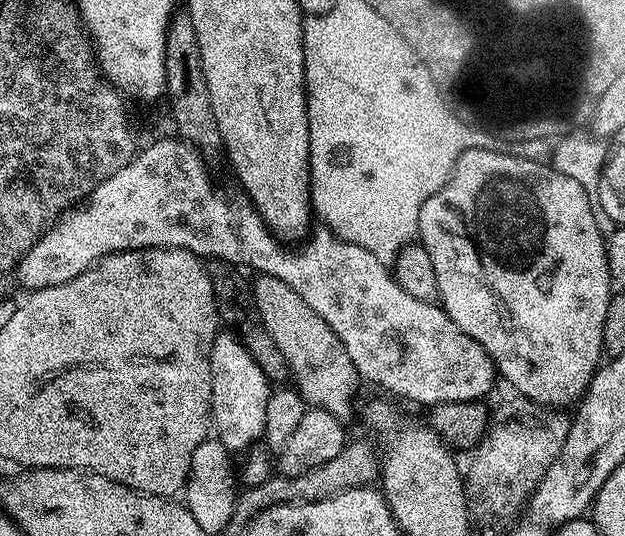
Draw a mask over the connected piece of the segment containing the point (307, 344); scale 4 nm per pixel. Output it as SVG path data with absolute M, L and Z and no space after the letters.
M256 274L250 285L252 299L262 316L262 324L266 324L266 332L270 332L270 340L274 340L282 356L286 356L291 381L296 381L293 382L295 390L309 407L348 420L352 414L352 401L356 398L358 375L342 340L334 336L330 324L326 324L326 320L290 288L290 284L282 284L282 280L269 274Z

